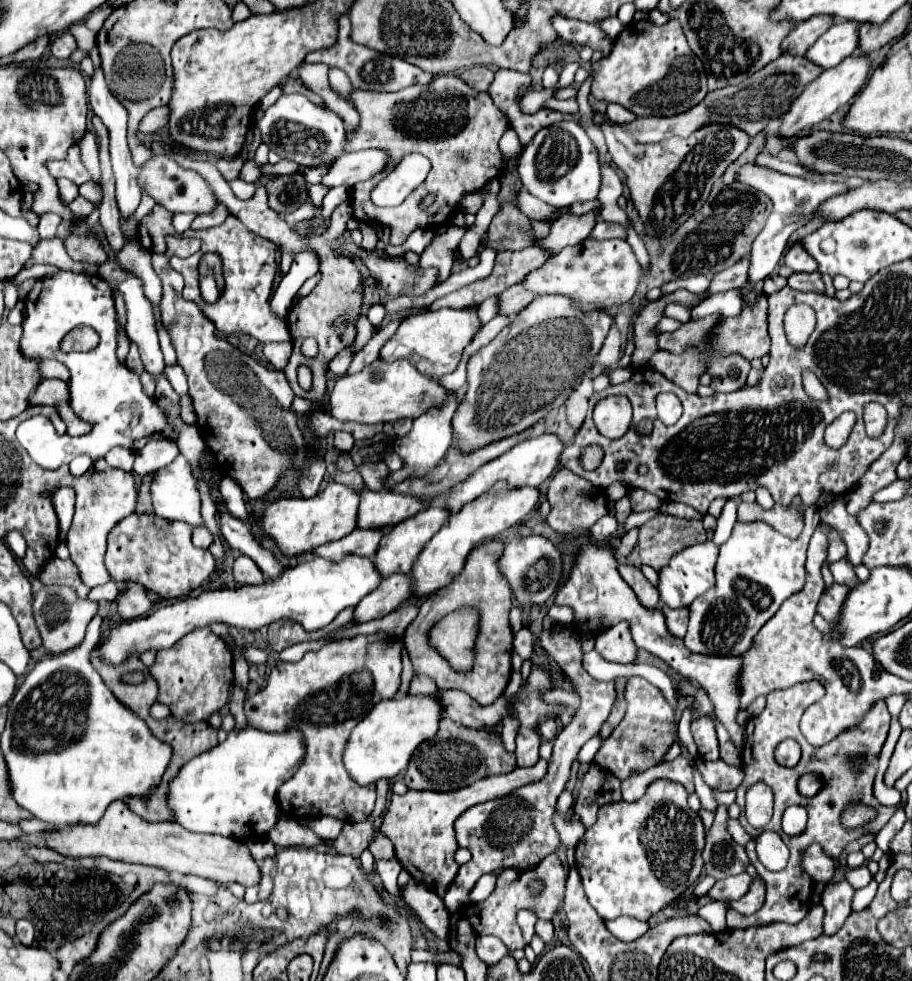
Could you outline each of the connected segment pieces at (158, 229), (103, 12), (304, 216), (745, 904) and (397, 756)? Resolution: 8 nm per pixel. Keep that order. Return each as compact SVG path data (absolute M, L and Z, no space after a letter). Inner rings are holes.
M154 206L152 214L148 214L140 222L140 238L146 242L140 242L150 252L166 252L166 236L172 236L172 214L164 210L162 206Z
M100 8L100 10L94 10L94 12L86 18L86 22L84 22L84 24L86 24L90 30L98 32L98 30L102 28L104 20L106 20L110 14L112 14L112 8Z
M310 200L304 204L304 206L300 206L296 212L292 212L292 214L286 214L286 222L290 224L290 226L296 226L298 222L304 222L304 220L312 220L312 218L320 218L320 214L322 214L322 206L314 206Z
M754 880L752 890L748 890L748 894L736 902L730 902L730 908L734 908L740 914L754 914L756 910L760 910L760 906L764 904L766 897L766 887L762 880Z
M398 696L392 700L380 700L352 730L342 762L346 766L346 772L354 782L360 786L376 784L380 778L394 778L400 772L404 772L412 752L416 746L438 730L438 720L442 714L440 702L436 698L424 698L424 696Z

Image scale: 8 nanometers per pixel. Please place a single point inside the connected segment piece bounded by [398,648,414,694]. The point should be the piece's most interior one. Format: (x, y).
(407, 673)

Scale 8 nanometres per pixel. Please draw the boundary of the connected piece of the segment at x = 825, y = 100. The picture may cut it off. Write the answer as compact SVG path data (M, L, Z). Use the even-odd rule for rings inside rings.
M854 52L852 56L848 56L844 62L840 62L836 68L824 70L816 80L812 80L804 92L792 102L790 110L786 114L780 116L780 128L778 128L778 136L780 138L794 138L800 130L808 128L808 126L816 126L822 120L826 120L828 116L832 116L838 108L846 106L862 88L866 76L870 72L870 58L862 56L860 52Z

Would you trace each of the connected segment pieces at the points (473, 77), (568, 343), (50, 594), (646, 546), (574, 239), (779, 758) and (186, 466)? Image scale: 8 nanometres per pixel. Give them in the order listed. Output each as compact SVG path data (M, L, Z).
M472 66L472 68L464 70L464 72L460 72L460 78L468 86L486 92L488 90L488 82L492 82L492 74L494 74L494 70L486 68L486 66Z
M538 296L514 320L502 328L502 332L484 348L480 348L468 360L468 386L458 410L452 418L452 444L462 452L474 452L502 438L510 438L530 428L538 420L556 412L582 382L584 374L592 368L596 354L600 352L606 334L612 326L612 318L606 310L580 312L572 310L568 298L560 296Z
M52 584L52 586L42 586L34 594L32 610L34 610L34 620L36 620L36 626L40 630L44 648L50 654L62 654L62 652L72 650L74 646L78 646L82 642L88 622L98 612L98 602L88 600L88 598L86 600L78 598L74 588L70 588L70 586L56 586L56 584Z
M658 512L652 520L640 526L638 548L642 564L648 564L660 572L674 554L688 546L694 546L694 542L698 542L698 536L706 538L706 530L700 520L676 518Z
M572 214L560 216L550 228L548 236L544 236L538 244L542 250L554 256L566 246L576 246L584 242L584 238L592 232L592 226L596 224L596 220L598 220L598 214L584 214L584 218L576 218Z
M784 740L776 747L775 759L782 766L796 766L800 760L800 744L796 740Z
M178 454L174 462L160 468L152 478L154 512L168 520L182 520L190 526L204 526L200 512L200 494L192 478L190 462Z

